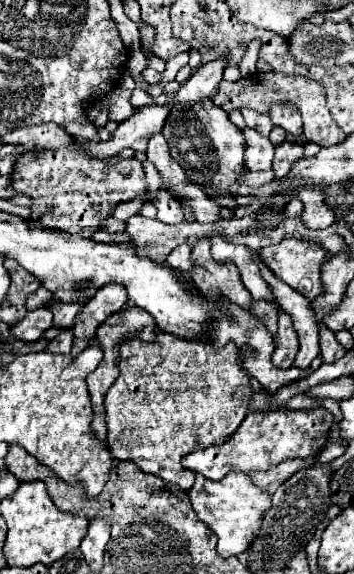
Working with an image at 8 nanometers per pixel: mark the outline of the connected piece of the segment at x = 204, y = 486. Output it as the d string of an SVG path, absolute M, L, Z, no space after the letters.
M230 473L220 481L210 481L202 475L196 475L196 481L188 491L188 497L198 519L206 523L206 527L210 527L212 533L216 533L218 555L222 557L246 553L252 537L260 529L260 519L264 511L272 506L271 495L254 487L250 477L244 473Z

